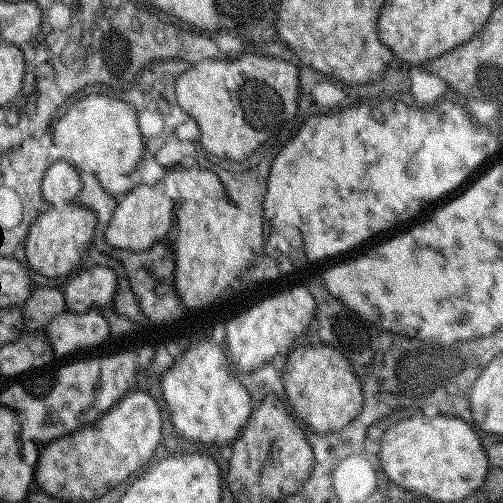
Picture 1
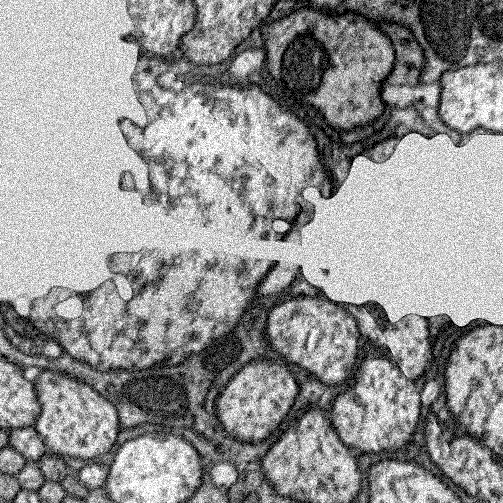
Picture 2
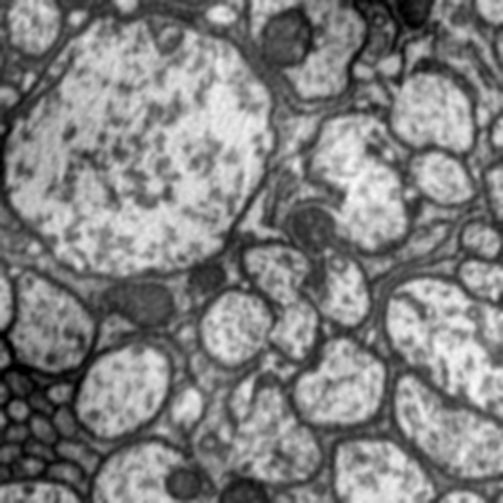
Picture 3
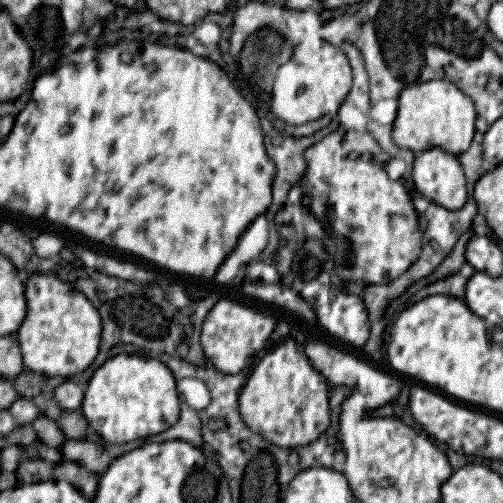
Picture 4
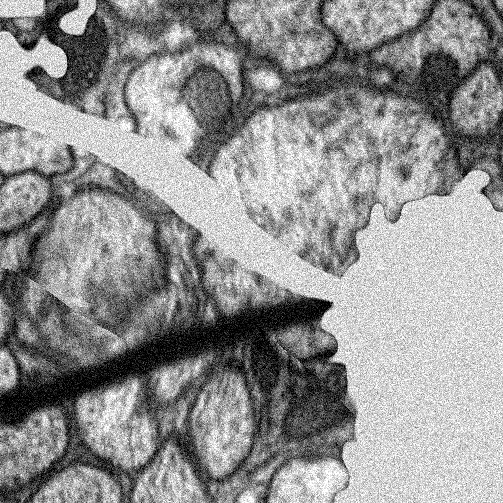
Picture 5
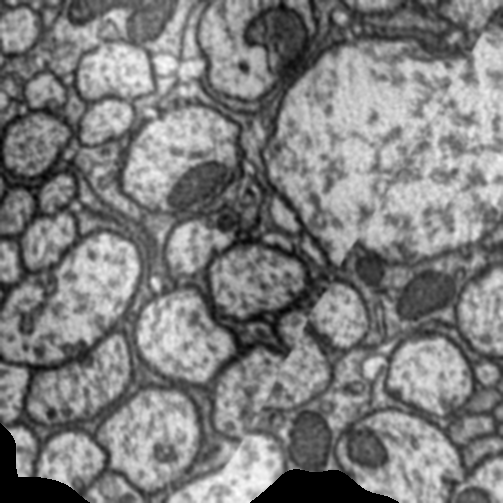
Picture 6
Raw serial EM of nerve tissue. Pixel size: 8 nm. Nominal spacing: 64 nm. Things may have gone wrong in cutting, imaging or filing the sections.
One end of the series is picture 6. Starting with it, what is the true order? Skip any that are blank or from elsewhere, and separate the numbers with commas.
6, 4, 5, 2, 3, 1

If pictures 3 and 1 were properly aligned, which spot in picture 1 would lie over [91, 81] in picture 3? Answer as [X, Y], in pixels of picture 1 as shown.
[452, 174]

